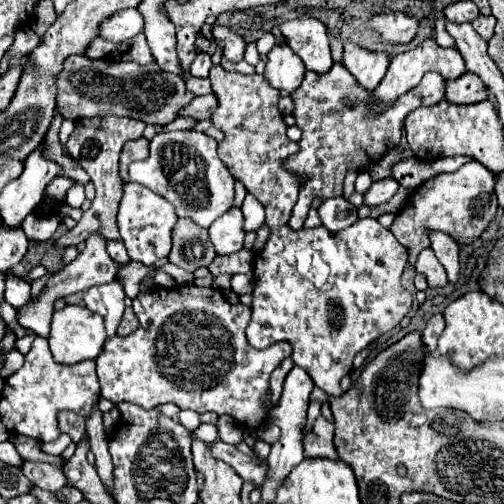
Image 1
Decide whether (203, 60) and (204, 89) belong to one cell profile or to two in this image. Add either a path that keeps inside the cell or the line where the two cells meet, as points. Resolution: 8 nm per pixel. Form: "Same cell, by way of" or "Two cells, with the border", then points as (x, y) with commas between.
Two cells, with the border (189, 75), (201, 78), (209, 77)

